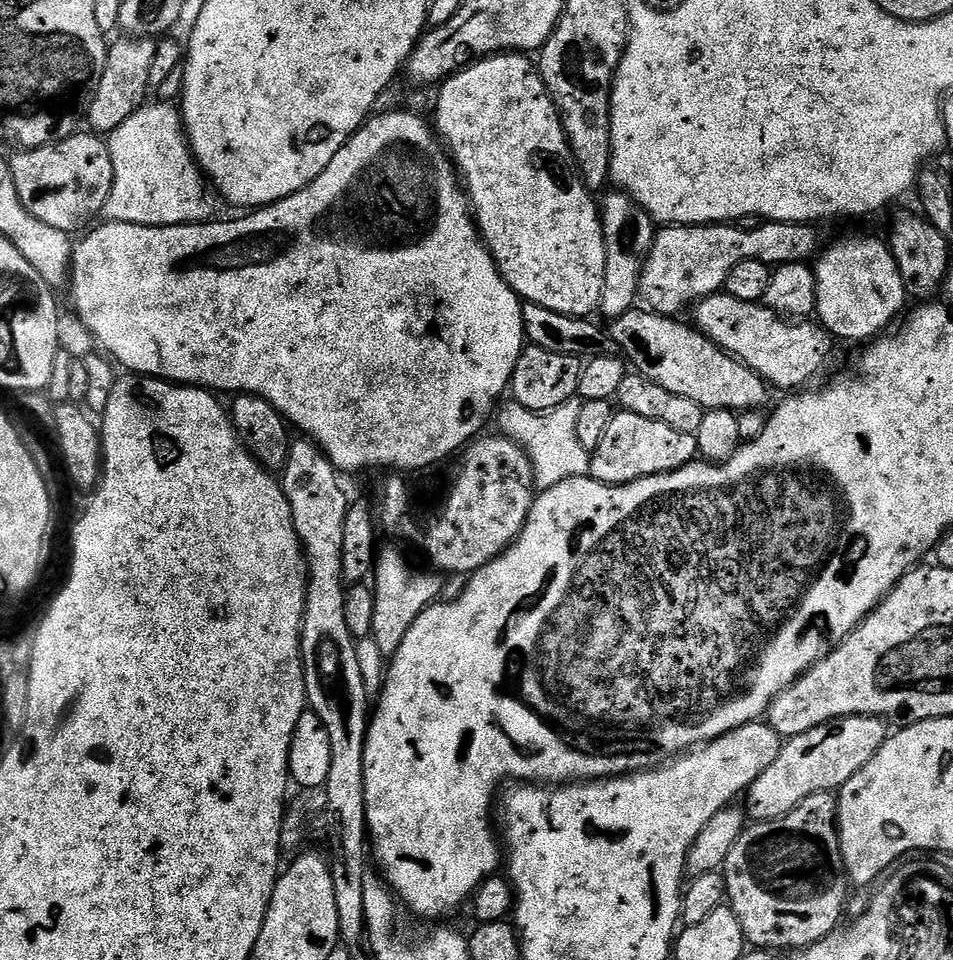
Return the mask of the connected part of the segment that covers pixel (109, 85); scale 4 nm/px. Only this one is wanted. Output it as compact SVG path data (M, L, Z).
M152 38L123 39L124 40L116 41L113 39L111 41L104 73L100 80L95 81L94 89L96 88L96 93L94 93L93 96L91 93L90 99L86 104L86 124L87 127L96 134L107 134L113 132L118 126L122 126L122 122L126 122L126 118L130 118L130 114L134 114L137 108L141 107L146 100L143 88L147 89L149 87L150 62L154 60L157 41Z

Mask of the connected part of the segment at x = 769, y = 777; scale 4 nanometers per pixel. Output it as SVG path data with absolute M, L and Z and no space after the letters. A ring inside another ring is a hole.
M847 716L791 737L781 747L774 763L748 787L747 815L756 822L782 818L794 810L794 806L810 798L810 794L839 790L866 766L866 762L870 762L870 758L874 758L874 754L878 754L889 735L889 725L878 716Z

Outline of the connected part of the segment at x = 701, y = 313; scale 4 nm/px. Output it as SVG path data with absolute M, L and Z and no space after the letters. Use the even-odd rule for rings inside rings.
M727 294L699 301L695 312L694 324L699 331L752 372L757 372L773 389L800 390L811 385L808 383L823 370L832 352L833 341L823 327L812 322L789 322L767 306L747 304Z

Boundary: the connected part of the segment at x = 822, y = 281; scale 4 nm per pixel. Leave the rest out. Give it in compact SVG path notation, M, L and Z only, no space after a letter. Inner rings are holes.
M852 236L849 240L836 240L826 248L814 264L819 323L837 341L871 342L887 333L897 323L896 315L905 311L906 301L902 274L898 274L898 262L894 262L891 247L872 236Z

